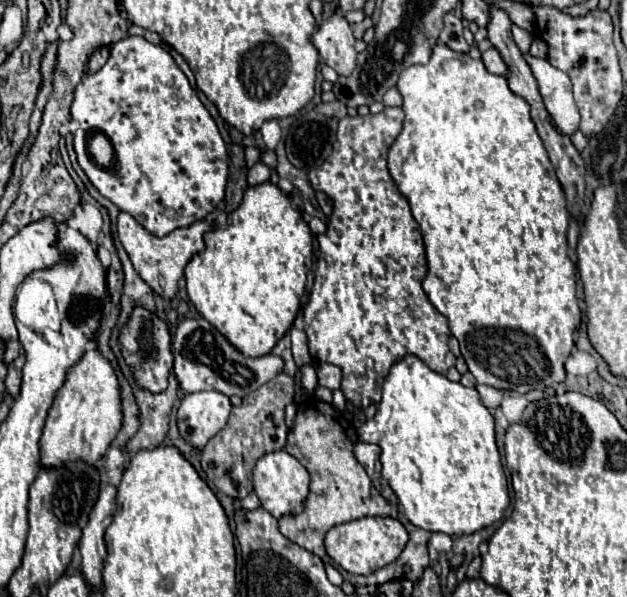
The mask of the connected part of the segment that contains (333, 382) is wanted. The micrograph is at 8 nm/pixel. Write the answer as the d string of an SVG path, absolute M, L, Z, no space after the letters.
M316 364L316 372L318 372L318 382L320 382L320 386L324 386L324 388L328 388L328 390L340 388L342 372L340 372L338 366L334 366L334 364Z

